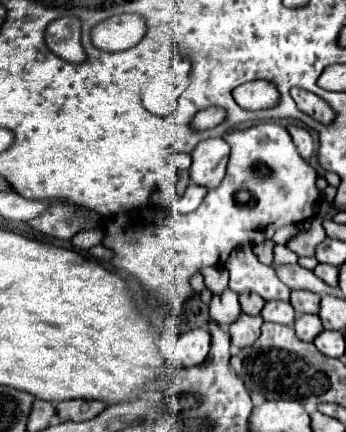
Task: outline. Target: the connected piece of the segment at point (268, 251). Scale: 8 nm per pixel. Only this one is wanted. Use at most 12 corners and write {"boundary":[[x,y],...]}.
{"boundary":[[274,241],[254,245],[252,250],[260,263],[270,265]]}

